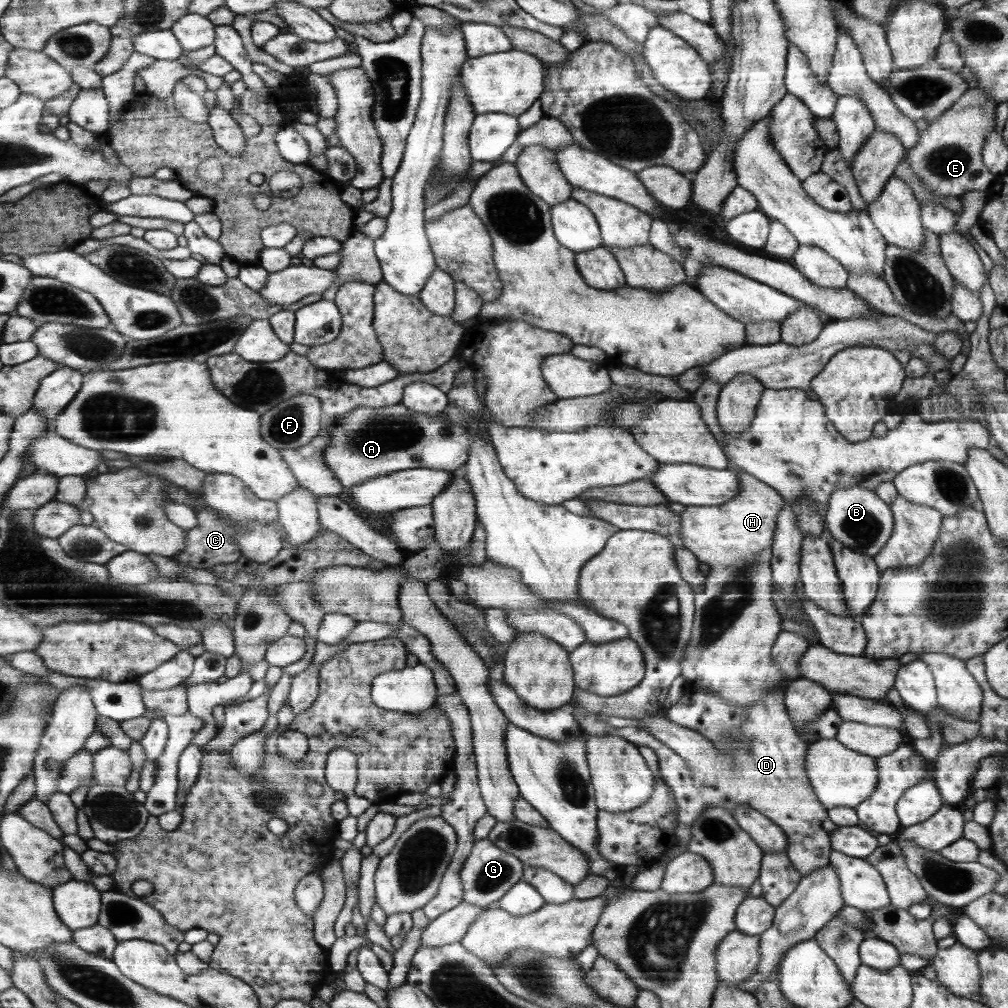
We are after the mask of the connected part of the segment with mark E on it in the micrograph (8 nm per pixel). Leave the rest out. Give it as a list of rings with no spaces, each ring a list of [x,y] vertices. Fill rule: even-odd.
[[[973,88],[971,93],[962,95],[948,110],[929,121],[929,125],[922,131],[920,143],[906,151],[905,160],[910,160],[912,169],[925,181],[925,187],[935,192],[939,198],[944,196],[961,196],[973,190],[986,190],[992,186],[995,175],[989,171],[984,163],[985,140],[995,128],[996,107],[994,99],[987,97],[980,88]]]

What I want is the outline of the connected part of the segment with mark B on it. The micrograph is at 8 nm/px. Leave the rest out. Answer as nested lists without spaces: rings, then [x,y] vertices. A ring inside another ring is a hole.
[[[861,486],[841,488],[834,492],[824,523],[838,542],[871,557],[887,546],[895,528],[892,507],[876,493]]]

